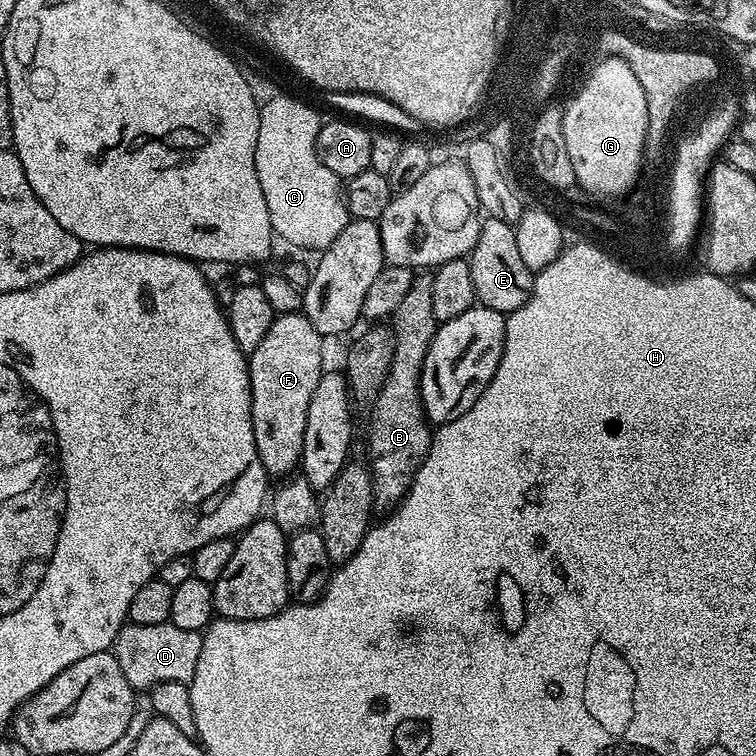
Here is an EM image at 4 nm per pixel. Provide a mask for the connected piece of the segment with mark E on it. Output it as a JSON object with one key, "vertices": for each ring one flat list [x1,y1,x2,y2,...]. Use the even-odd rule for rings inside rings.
{"vertices":[[493,216,487,217,482,223,477,244,472,248,467,261,473,279,473,294,479,307,507,314,521,308,530,298,534,274,528,269,526,262,522,262,513,225]]}

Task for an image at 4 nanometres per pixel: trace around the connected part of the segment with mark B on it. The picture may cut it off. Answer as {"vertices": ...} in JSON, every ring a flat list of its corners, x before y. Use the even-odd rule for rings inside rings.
{"vertices":[[416,274,406,298,398,302,390,317,392,361,382,390,370,405,368,416,368,456,373,480,373,498,377,509,391,510,404,498,412,479,422,466,432,445,433,429,420,402,420,375,426,350,434,338,438,323,433,311,432,276]]}

